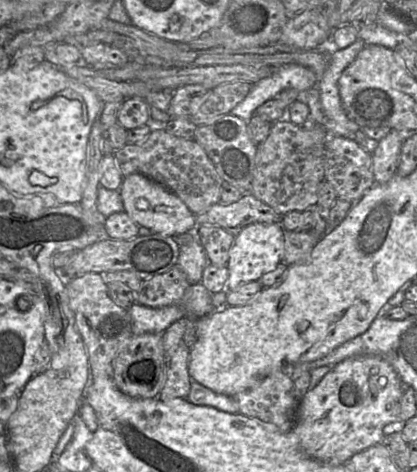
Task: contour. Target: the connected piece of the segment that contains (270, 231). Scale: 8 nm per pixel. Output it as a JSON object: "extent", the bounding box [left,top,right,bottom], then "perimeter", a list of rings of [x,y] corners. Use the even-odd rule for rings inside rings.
{"extent":[226,223,284,291],"perimeter":[[[252,223],[245,226],[235,236],[226,265],[228,268],[226,291],[234,291],[243,284],[258,281],[264,274],[273,271],[282,262],[284,231],[281,223]]]}

